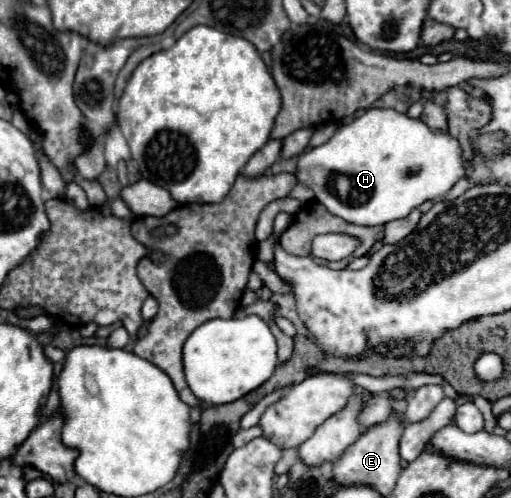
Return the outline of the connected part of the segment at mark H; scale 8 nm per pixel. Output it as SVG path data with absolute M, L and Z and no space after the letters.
M370 108L350 124L342 126L326 144L300 154L296 178L310 186L316 200L334 216L360 226L380 226L406 218L412 208L418 208L426 200L442 198L468 172L460 152L458 140L444 132L432 132L422 120L412 120L396 110Z

